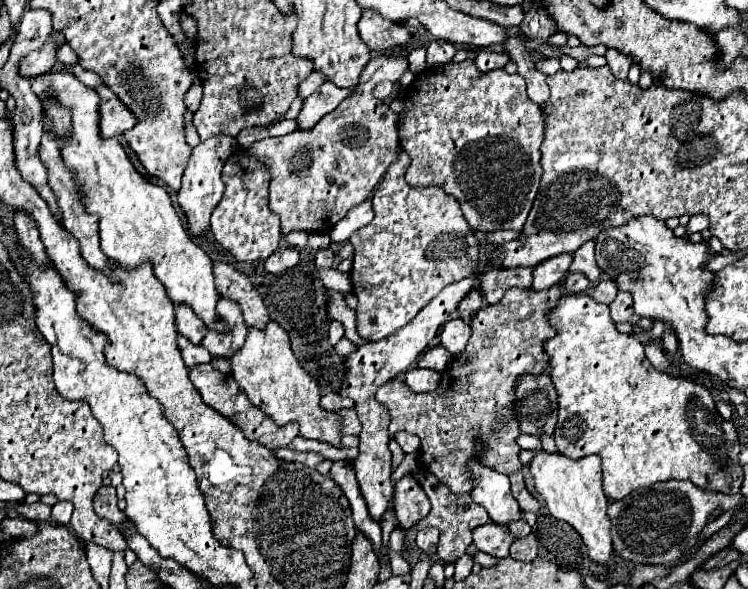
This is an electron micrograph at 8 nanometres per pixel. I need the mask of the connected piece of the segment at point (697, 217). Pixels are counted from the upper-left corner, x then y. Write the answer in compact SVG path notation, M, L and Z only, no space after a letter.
M694 214L688 222L688 232L686 236L690 236L692 232L700 232L700 230L706 230L710 228L710 222L708 222L708 216L706 214Z

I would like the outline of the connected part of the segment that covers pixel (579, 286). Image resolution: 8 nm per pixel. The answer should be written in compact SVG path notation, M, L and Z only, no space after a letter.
M570 272L566 276L566 280L564 280L564 286L566 286L566 292L574 292L576 294L576 292L588 290L590 280L584 274L580 274L580 272Z

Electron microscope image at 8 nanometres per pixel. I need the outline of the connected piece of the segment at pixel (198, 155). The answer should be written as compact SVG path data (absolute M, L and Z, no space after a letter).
M218 134L212 136L210 140L202 140L190 154L188 166L184 170L182 176L182 188L178 190L178 204L180 208L186 212L188 218L188 232L192 236L202 236L208 226L210 226L210 214L214 210L214 206L218 204L218 200L224 194L224 184L222 184L222 168L228 160L230 154L234 154L240 148L238 140L226 134Z

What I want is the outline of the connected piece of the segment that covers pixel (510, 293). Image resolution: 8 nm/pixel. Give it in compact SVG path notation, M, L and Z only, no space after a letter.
M554 284L548 290L540 290L536 292L534 288L510 288L506 290L506 296L492 306L484 306L482 310L476 312L476 316L472 318L472 336L464 348L464 352L460 356L456 356L452 360L450 366L446 366L446 370L442 372L442 382L440 386L430 393L412 392L405 382L393 379L386 384L382 384L376 392L376 400L382 402L390 414L390 434L396 432L410 432L416 434L422 440L420 452L418 452L418 460L420 466L428 472L432 472L438 480L442 480L454 494L464 494L470 492L472 482L470 482L470 472L466 468L466 460L472 454L474 448L474 438L478 436L484 444L486 444L486 454L482 458L482 462L486 466L496 468L498 472L506 474L512 482L512 494L516 496L520 510L522 512L538 512L540 504L538 500L526 490L524 486L524 478L522 478L522 464L518 460L518 452L520 446L516 444L516 436L520 434L518 422L512 414L512 404L514 404L514 384L518 380L518 376L522 374L538 374L548 366L548 356L544 356L544 338L554 336L554 328L548 324L546 312L550 308L554 308L554 304L558 302L558 298L562 296L562 286Z

